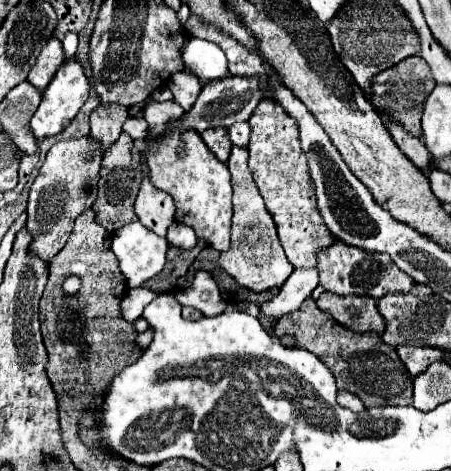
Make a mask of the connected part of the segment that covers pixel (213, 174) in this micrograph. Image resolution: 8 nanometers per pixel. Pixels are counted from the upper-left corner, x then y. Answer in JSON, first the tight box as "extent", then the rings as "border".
{"extent":[146,131,232,249],"border":[[[192,131],[170,133],[164,141],[150,141],[146,159],[152,183],[174,197],[176,221],[190,225],[194,233],[204,237],[214,249],[228,249],[232,225],[232,187],[226,163],[218,161],[202,137]]]}

